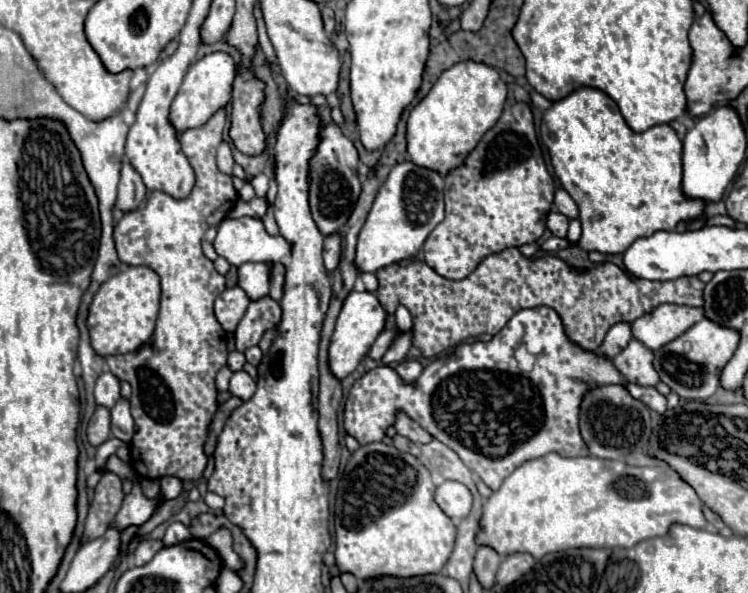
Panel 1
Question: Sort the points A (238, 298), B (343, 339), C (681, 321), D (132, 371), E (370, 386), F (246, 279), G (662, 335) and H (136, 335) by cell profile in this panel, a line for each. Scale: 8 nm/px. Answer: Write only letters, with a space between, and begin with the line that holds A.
A
B
C G
D
E
F
H

